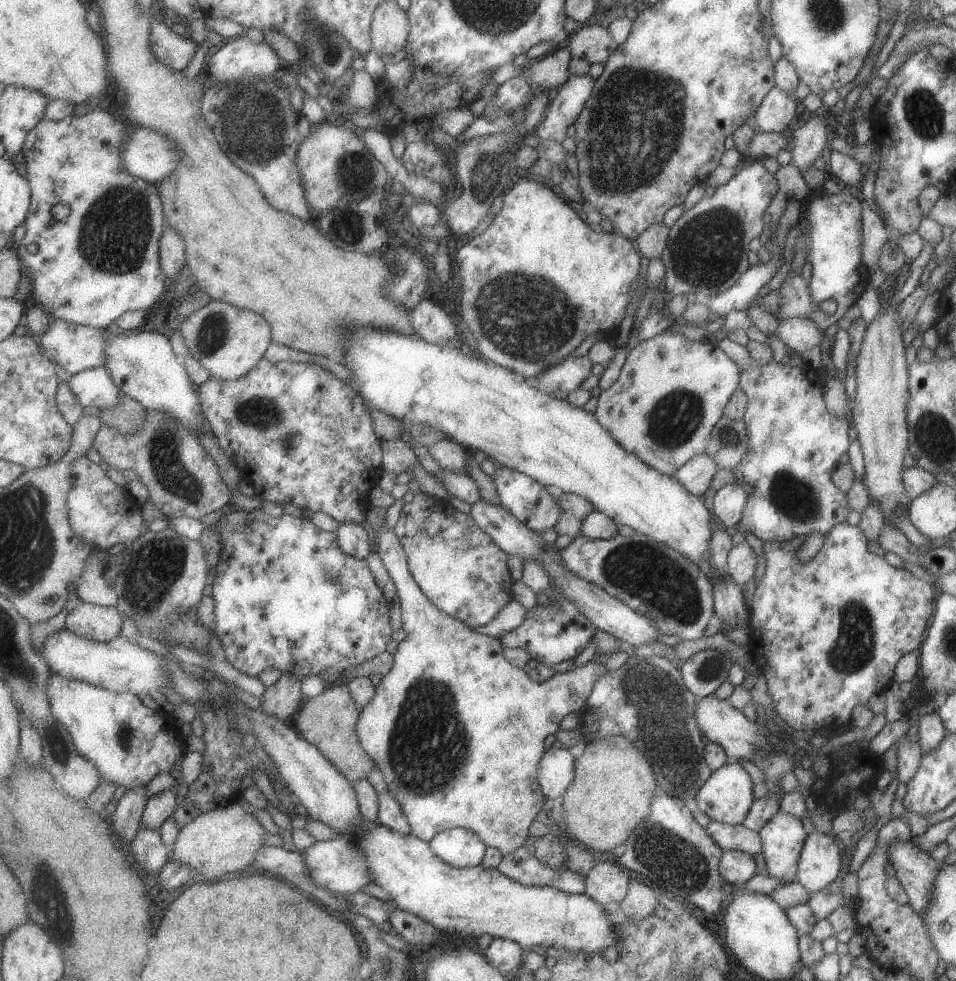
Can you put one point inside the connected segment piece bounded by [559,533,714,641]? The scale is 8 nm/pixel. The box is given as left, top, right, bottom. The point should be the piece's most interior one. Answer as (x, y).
(659, 583)

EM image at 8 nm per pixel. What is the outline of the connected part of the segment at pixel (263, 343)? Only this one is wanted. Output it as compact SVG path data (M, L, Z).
M212 300L206 307L193 312L181 320L178 329L191 350L190 354L219 380L233 381L245 377L266 358L267 350L274 342L270 323L262 314L241 310L223 300Z

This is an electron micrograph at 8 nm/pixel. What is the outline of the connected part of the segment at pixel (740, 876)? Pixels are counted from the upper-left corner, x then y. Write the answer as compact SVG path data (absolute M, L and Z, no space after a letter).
M723 850L718 872L725 883L741 885L756 875L754 858L737 850Z

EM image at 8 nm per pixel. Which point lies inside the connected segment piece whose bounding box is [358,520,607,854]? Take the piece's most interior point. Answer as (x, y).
(458, 732)

